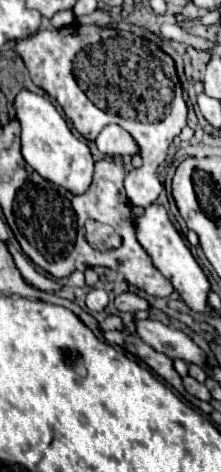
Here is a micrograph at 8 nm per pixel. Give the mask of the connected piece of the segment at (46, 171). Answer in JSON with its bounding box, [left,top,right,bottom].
[16,90,94,196]

